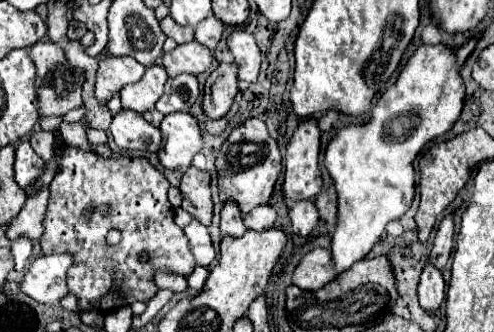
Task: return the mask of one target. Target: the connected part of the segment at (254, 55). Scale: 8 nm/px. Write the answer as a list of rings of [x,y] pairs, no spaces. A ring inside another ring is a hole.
[[[234,30],[226,38],[226,44],[234,54],[234,62],[238,64],[238,78],[242,82],[256,82],[260,70],[260,50],[254,36],[246,30]]]

